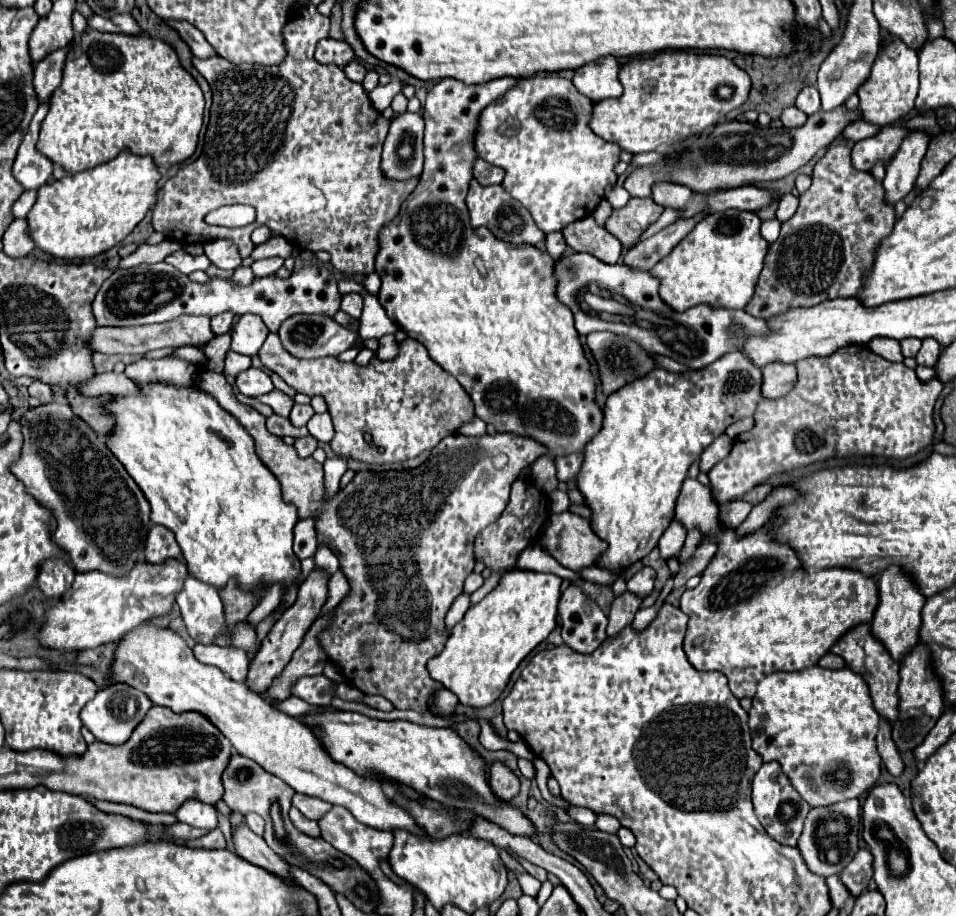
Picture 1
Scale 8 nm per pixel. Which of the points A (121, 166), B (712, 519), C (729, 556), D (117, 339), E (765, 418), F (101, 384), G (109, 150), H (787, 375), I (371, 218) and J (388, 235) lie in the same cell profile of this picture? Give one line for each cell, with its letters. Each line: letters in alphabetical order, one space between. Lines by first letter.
A
B C
D
E
F
G
H
I
J

